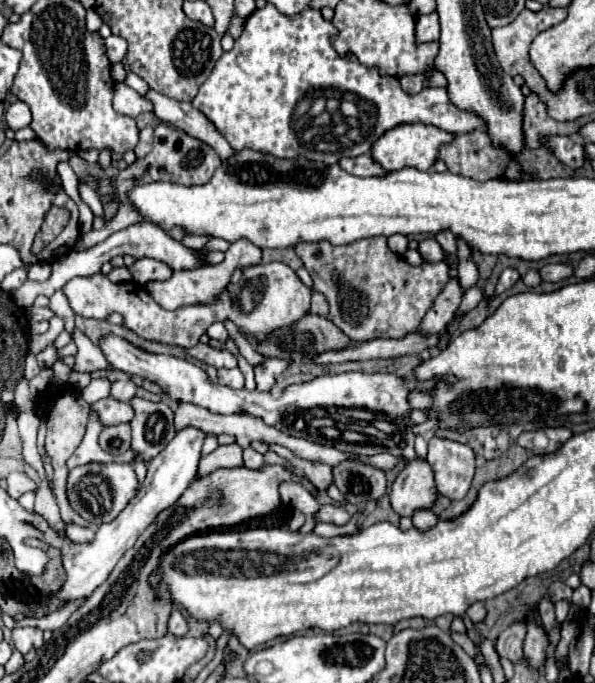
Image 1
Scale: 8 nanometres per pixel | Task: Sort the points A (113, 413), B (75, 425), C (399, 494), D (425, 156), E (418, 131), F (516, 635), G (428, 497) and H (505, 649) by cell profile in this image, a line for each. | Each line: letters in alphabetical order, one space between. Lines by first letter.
A
B
C G
D E
F H

